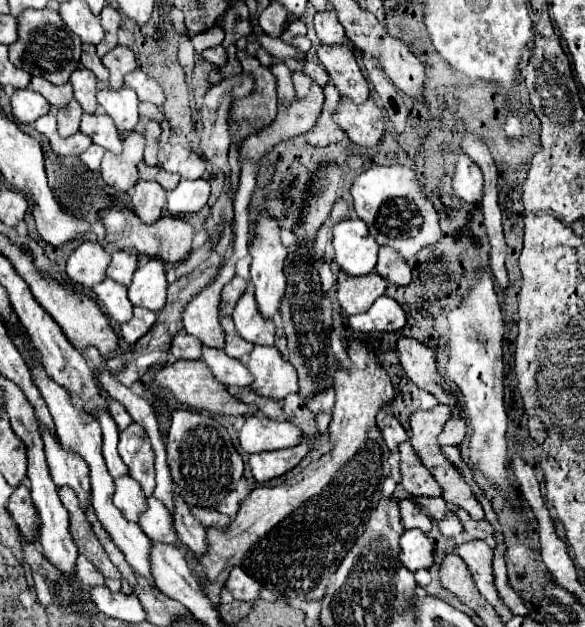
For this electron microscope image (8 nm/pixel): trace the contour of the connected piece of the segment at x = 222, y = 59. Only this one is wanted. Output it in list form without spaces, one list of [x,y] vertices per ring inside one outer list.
[[[215,46],[215,48],[209,48],[209,50],[205,50],[203,54],[201,54],[207,62],[211,62],[211,64],[215,64],[215,66],[225,66],[227,64],[227,50],[225,50],[225,46]]]

